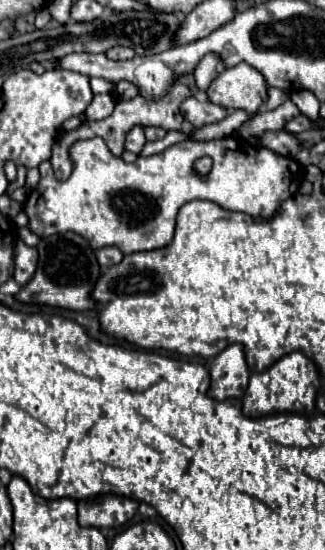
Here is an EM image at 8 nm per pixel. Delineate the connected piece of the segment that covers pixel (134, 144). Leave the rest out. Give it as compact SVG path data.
M135 126L133 130L129 130L129 134L127 134L127 140L125 140L125 148L129 150L129 152L133 152L133 154L139 154L141 152L141 148L145 146L145 134L143 134L143 128L141 126Z

